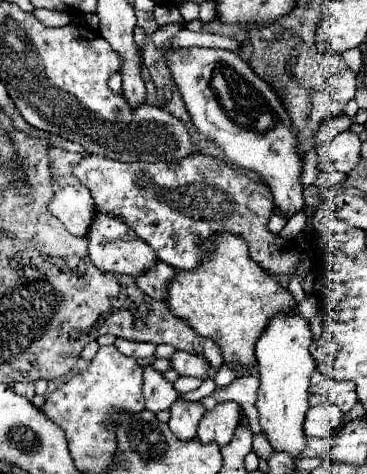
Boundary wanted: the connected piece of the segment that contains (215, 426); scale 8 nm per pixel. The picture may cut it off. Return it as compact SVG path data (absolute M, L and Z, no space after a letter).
M220 402L212 410L206 410L198 424L198 440L208 444L216 442L218 446L226 446L236 426L240 424L240 406L236 402Z

